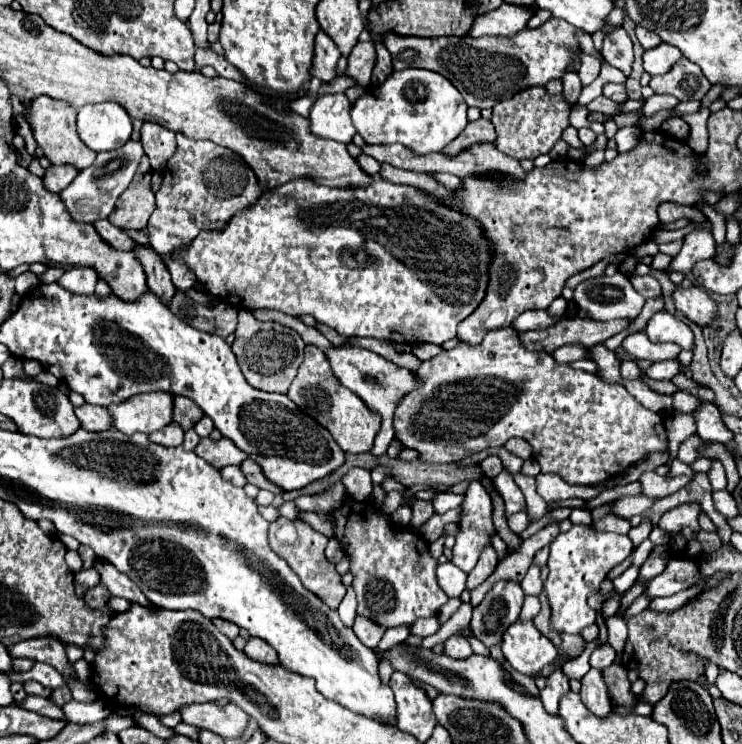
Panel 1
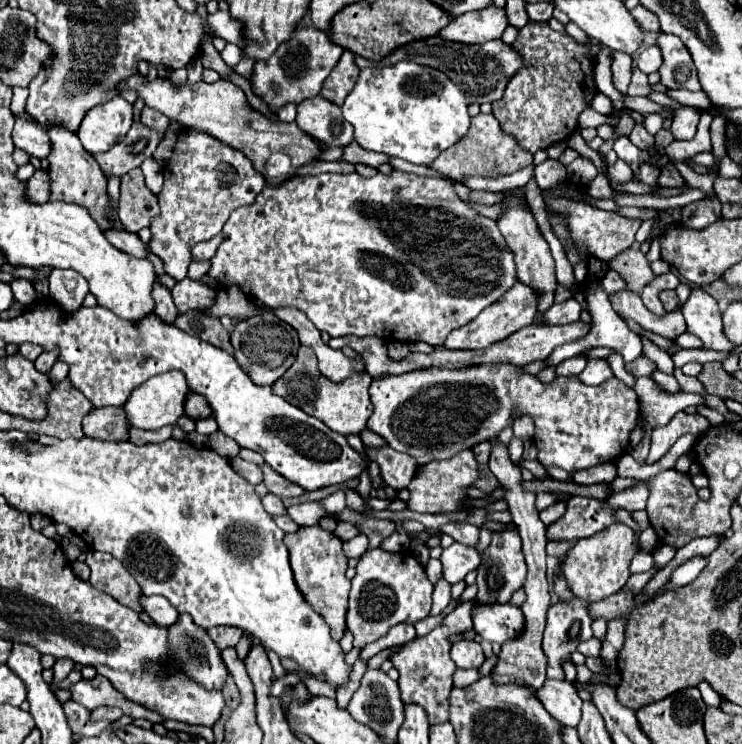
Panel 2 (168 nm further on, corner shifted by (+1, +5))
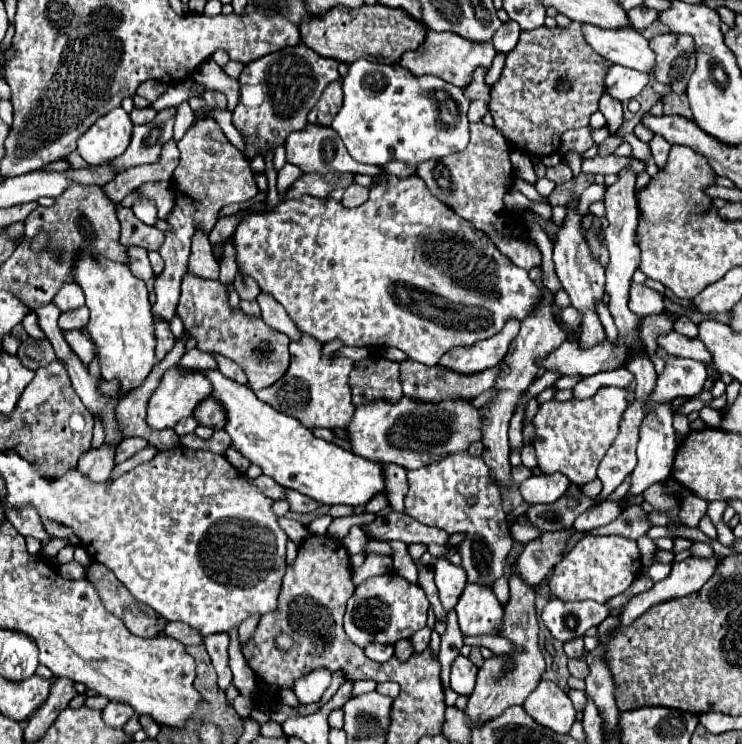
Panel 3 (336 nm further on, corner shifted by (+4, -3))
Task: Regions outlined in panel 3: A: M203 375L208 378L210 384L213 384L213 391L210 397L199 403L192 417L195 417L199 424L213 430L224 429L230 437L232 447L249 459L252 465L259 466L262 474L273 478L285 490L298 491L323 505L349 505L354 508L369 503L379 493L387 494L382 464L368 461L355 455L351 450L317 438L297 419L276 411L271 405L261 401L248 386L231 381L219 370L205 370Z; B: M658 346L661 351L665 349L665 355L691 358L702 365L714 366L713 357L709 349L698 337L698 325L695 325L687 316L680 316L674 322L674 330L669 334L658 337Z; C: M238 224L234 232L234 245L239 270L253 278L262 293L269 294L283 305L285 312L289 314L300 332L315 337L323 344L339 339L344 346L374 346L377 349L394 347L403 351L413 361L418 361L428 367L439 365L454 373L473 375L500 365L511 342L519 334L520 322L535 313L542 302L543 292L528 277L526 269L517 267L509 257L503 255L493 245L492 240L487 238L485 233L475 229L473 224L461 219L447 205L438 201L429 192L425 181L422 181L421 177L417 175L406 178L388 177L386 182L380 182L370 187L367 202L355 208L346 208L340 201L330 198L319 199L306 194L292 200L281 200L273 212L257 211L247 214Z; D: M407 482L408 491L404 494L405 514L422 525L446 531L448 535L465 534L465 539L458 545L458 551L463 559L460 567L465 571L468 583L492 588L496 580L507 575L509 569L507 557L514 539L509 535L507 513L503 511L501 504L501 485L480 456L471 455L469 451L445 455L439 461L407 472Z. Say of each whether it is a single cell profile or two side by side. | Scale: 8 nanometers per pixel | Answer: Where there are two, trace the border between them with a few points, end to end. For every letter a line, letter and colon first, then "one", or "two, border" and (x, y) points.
A: two, border (211, 394), (221, 405), (225, 413), (224, 428)
B: two, border (674, 330), (691, 338), (697, 337)
C: two, border (520, 321), (511, 318), (489, 338), (468, 347), (451, 348), (440, 357), (438, 364)
D: one

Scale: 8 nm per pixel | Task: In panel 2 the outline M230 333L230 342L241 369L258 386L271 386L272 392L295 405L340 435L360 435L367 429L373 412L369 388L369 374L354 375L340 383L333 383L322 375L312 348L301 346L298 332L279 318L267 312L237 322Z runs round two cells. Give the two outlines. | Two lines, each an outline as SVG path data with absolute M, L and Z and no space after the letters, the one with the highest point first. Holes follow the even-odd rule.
M267 312L249 319L237 322L230 333L230 342L241 369L251 377L258 386L272 386L280 377L284 376L292 364L295 363L300 348L298 332L279 318L274 312Z
M300 346L295 363L271 386L271 389L291 405L320 419L335 433L358 436L367 429L368 419L373 412L371 394L369 394L371 382L372 377L363 374L354 375L340 383L333 383L320 373L318 359L312 348Z

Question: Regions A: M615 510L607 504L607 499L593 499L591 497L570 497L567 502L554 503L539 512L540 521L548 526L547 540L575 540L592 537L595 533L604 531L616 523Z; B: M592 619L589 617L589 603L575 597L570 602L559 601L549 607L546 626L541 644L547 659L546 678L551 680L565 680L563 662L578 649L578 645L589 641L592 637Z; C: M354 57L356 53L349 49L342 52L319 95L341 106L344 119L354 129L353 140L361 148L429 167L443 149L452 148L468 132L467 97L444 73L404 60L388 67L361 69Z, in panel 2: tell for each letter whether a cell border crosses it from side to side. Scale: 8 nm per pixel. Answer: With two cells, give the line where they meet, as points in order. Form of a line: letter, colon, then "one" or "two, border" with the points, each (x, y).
A: two, border (567, 502), (563, 514), (548, 526)
B: one
C: two, border (361, 69), (355, 83), (344, 97), (341, 106)

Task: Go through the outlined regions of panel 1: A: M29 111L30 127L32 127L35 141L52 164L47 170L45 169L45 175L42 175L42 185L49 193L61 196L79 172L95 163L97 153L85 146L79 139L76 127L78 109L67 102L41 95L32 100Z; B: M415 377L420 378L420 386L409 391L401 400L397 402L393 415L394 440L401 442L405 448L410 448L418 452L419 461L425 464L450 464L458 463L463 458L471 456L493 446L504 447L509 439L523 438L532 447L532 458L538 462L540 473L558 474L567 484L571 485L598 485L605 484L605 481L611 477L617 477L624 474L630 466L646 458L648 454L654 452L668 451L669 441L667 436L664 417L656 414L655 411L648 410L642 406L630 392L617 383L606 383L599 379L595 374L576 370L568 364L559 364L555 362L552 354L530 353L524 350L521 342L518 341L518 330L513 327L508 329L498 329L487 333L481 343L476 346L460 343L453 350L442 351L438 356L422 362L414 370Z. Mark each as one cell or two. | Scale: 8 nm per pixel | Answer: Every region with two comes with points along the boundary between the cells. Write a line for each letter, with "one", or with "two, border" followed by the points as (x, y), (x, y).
A: two, border (52, 165), (68, 164), (79, 171)
B: one

